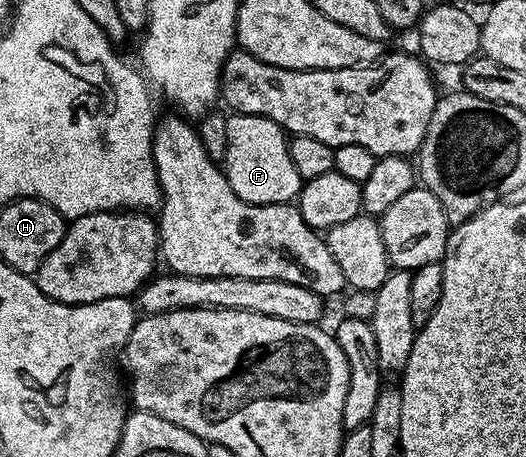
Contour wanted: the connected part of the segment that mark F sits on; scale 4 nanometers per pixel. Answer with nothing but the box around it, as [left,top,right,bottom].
[222,113,302,205]

